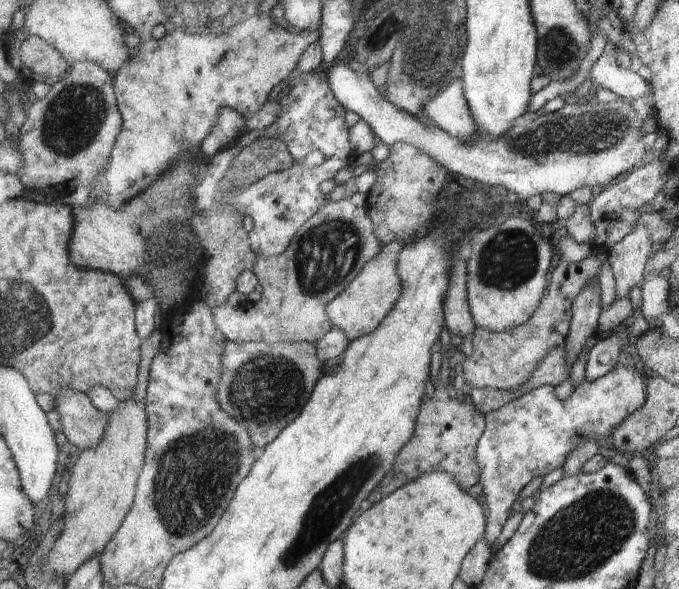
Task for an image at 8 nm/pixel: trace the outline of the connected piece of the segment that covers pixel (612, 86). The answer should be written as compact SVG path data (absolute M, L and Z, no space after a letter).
M608 40L590 71L590 78L594 80L595 86L608 88L614 94L618 94L620 99L634 101L637 98L646 98L650 94L648 84L638 73L620 68L615 58L616 53L617 46Z

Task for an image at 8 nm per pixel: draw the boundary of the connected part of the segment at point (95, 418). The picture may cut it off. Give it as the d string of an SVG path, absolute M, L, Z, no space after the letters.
M67 389L58 396L63 432L79 452L99 446L107 438L109 413L101 411L88 393Z

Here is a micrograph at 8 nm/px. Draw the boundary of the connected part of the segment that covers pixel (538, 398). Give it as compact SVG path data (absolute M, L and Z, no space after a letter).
M618 364L609 368L604 376L596 380L586 382L584 379L579 386L576 385L569 398L564 400L558 399L555 386L542 385L500 407L494 413L484 415L486 428L476 447L476 456L482 470L479 476L483 492L481 499L488 507L487 535L484 536L488 544L498 538L503 524L509 518L511 507L522 495L521 490L533 478L543 478L550 471L562 468L570 452L574 452L574 448L583 439L594 438L598 441L597 444L600 444L606 438L610 438L627 416L644 406L647 397L646 375L648 373L645 370L638 371L634 367Z

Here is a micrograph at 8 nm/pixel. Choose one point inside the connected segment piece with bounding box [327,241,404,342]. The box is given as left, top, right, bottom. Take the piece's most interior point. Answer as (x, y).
(358, 312)

